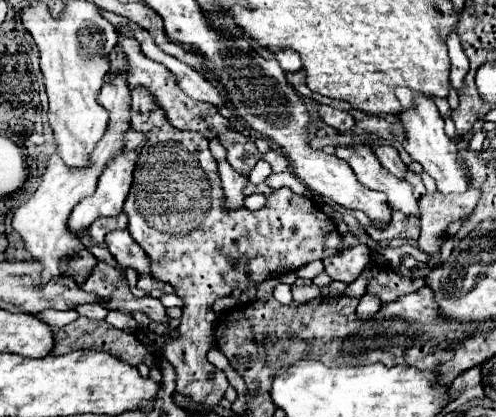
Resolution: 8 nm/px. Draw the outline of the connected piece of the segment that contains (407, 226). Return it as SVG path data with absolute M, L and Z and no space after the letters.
M392 213L392 221L390 221L390 229L374 229L374 227L366 227L368 235L372 239L378 241L390 241L396 237L402 239L418 239L420 235L420 217L406 217L404 213Z

